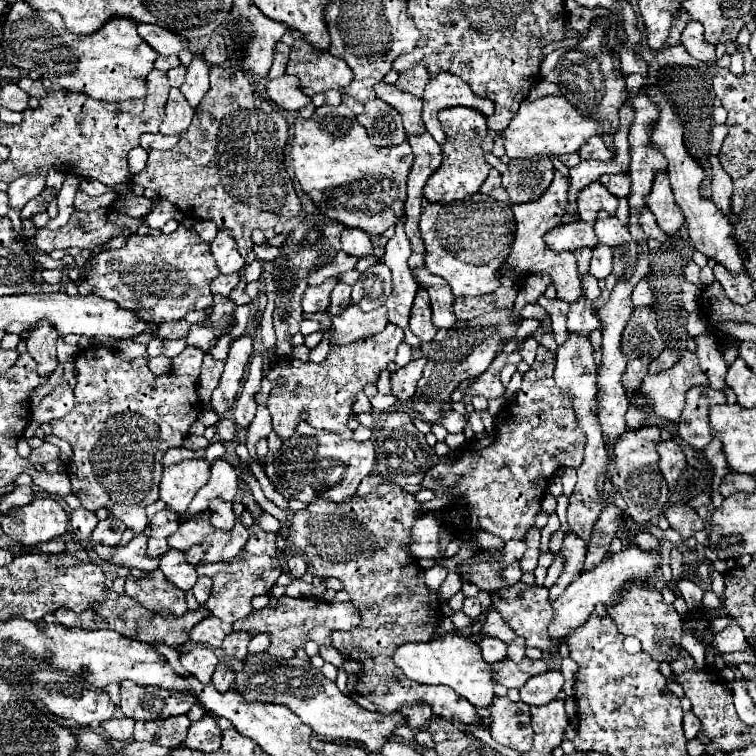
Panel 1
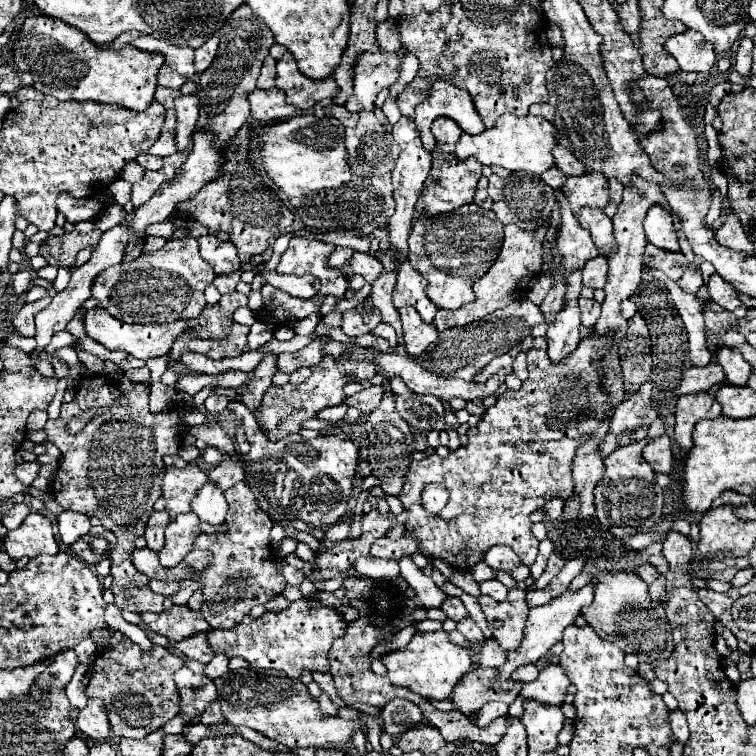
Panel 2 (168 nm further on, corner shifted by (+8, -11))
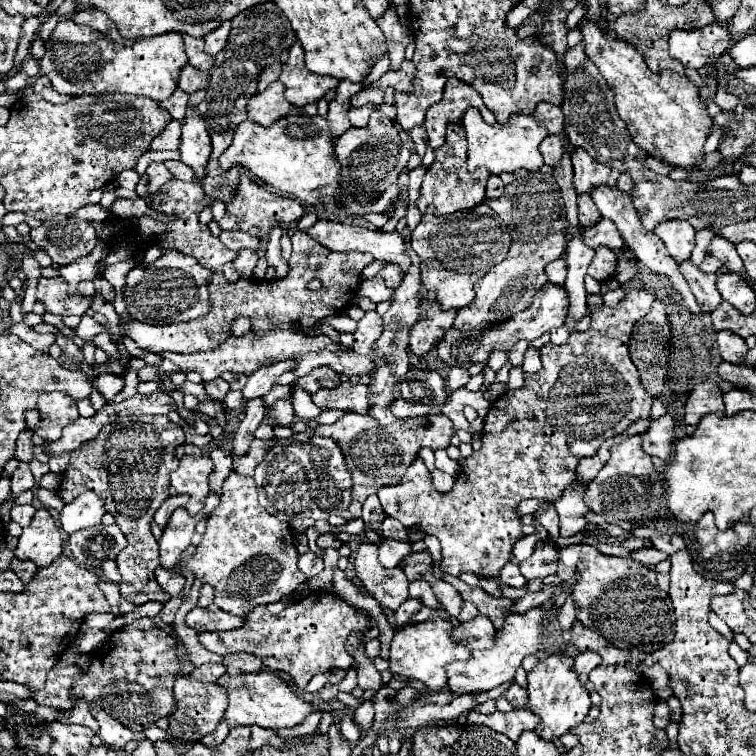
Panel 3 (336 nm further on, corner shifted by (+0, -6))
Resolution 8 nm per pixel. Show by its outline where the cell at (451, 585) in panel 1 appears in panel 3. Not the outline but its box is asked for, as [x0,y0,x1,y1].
[423,535,441,565]

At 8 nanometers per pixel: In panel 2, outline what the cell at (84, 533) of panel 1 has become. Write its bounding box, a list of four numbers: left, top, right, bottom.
[57,512,91,544]

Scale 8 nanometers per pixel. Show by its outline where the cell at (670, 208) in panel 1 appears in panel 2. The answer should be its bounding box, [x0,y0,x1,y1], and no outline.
[645,206,679,252]

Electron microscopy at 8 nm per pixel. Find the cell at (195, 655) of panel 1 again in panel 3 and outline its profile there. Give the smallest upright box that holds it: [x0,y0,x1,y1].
[169,675,227,743]

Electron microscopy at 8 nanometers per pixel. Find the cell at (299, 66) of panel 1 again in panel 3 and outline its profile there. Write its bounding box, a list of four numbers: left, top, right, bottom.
[281,41,339,107]

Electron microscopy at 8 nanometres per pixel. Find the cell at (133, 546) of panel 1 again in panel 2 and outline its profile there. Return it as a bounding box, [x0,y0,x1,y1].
[131,482,287,630]

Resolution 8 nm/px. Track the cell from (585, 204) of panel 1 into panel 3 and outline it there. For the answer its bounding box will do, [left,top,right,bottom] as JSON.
[571,147,611,193]

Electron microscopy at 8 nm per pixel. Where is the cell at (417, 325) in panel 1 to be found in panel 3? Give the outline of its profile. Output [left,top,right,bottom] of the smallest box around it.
[409,299,455,355]

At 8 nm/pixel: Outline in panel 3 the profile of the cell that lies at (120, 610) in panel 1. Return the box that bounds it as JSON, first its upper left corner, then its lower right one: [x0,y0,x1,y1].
[185,603,245,631]

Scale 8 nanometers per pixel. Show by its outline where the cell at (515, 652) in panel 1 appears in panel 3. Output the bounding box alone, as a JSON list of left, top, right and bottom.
[453,615,497,649]

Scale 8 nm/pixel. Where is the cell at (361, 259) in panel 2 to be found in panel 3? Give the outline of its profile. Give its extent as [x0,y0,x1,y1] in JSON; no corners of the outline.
[379,263,403,287]

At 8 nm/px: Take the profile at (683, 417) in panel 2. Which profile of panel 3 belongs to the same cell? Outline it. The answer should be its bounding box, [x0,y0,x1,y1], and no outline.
[685,383,725,433]

